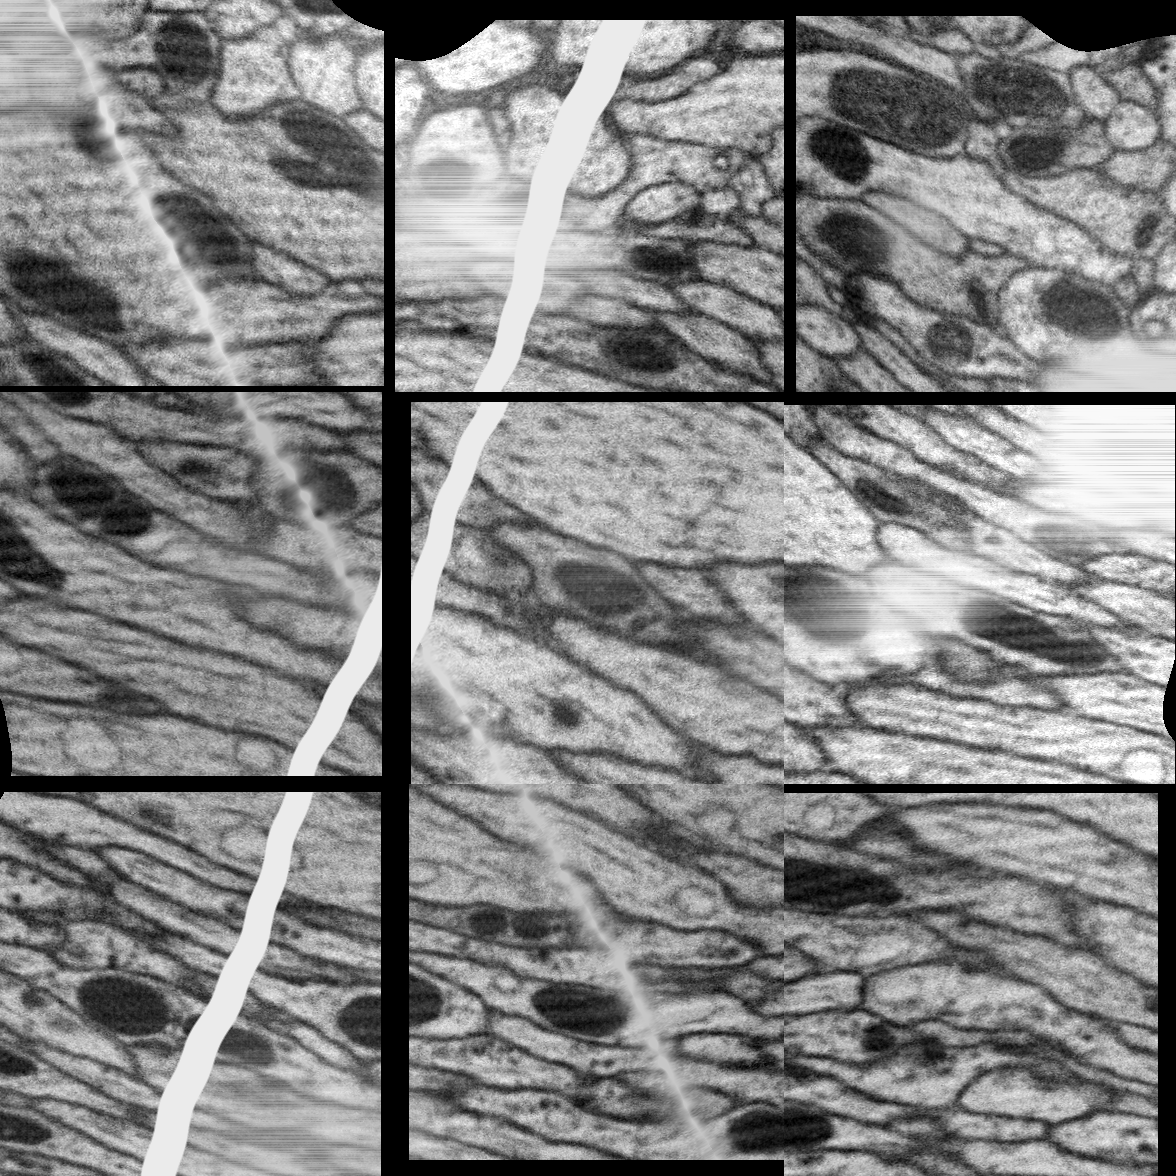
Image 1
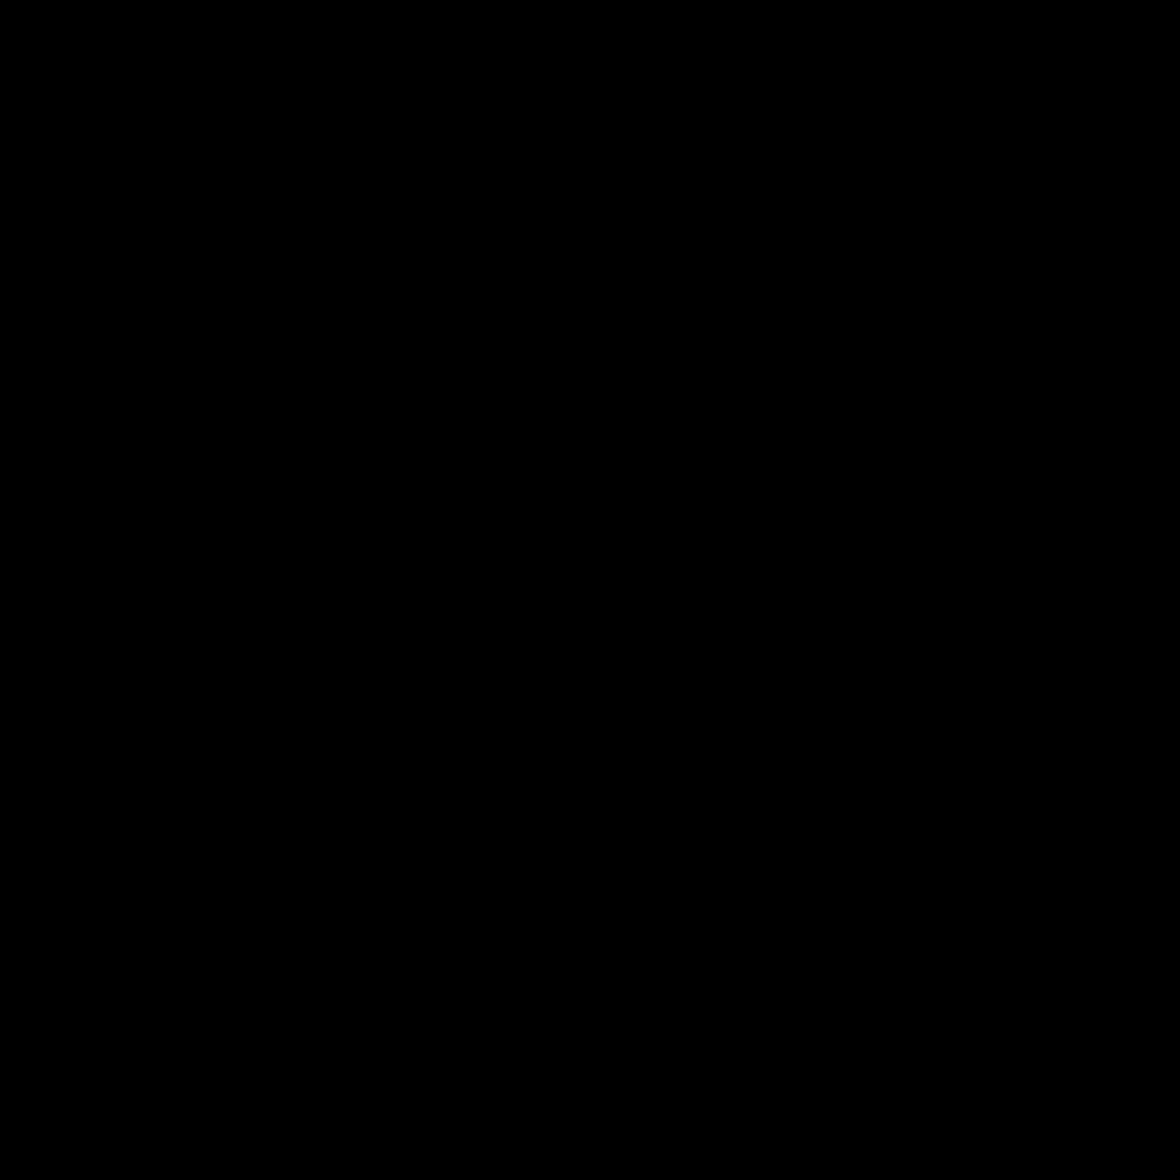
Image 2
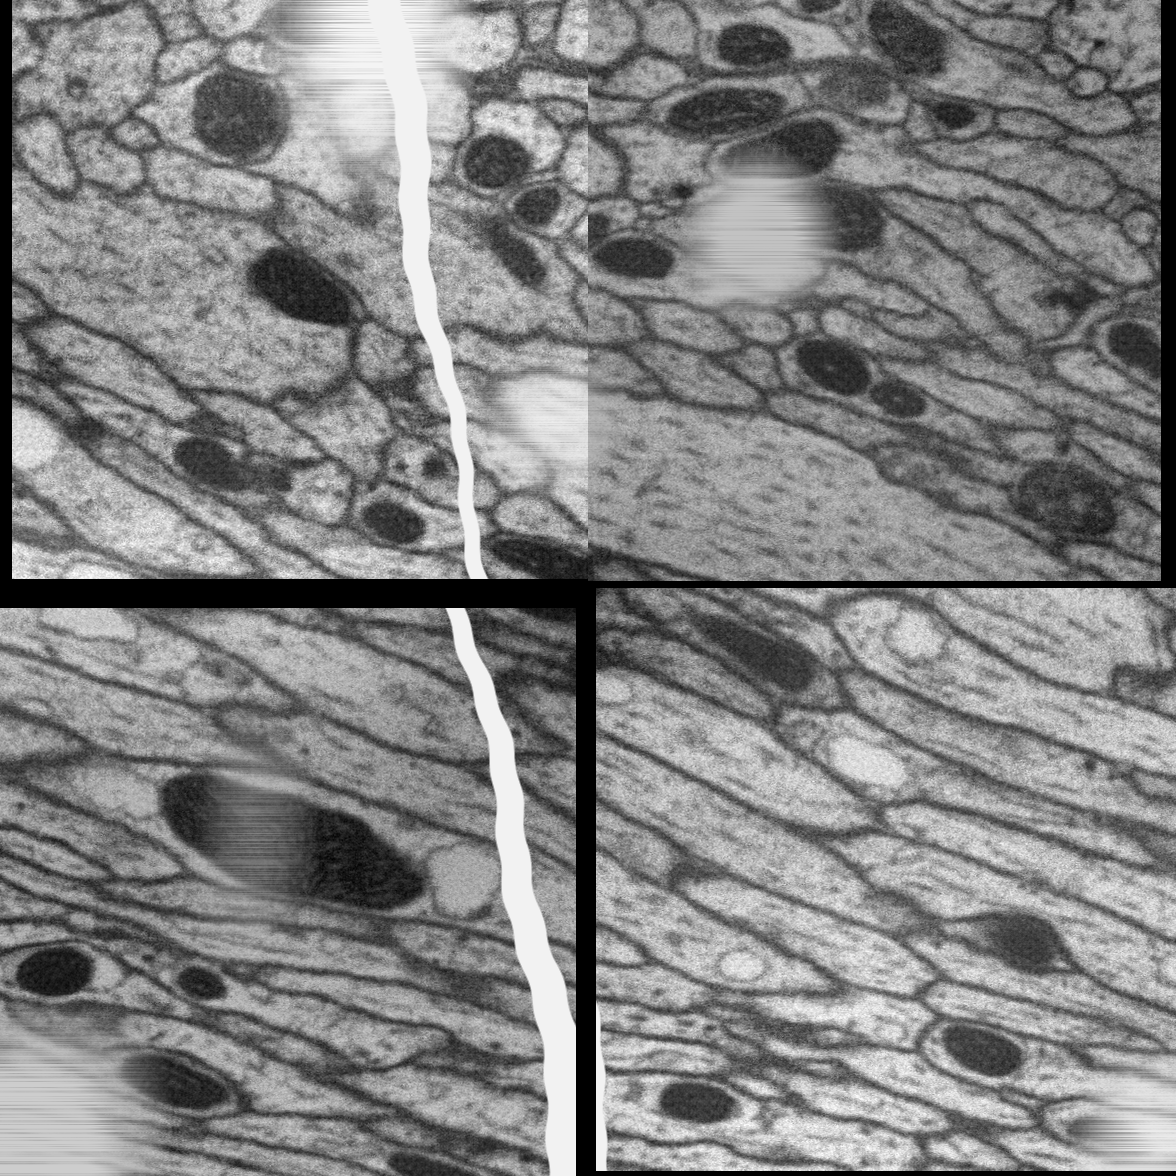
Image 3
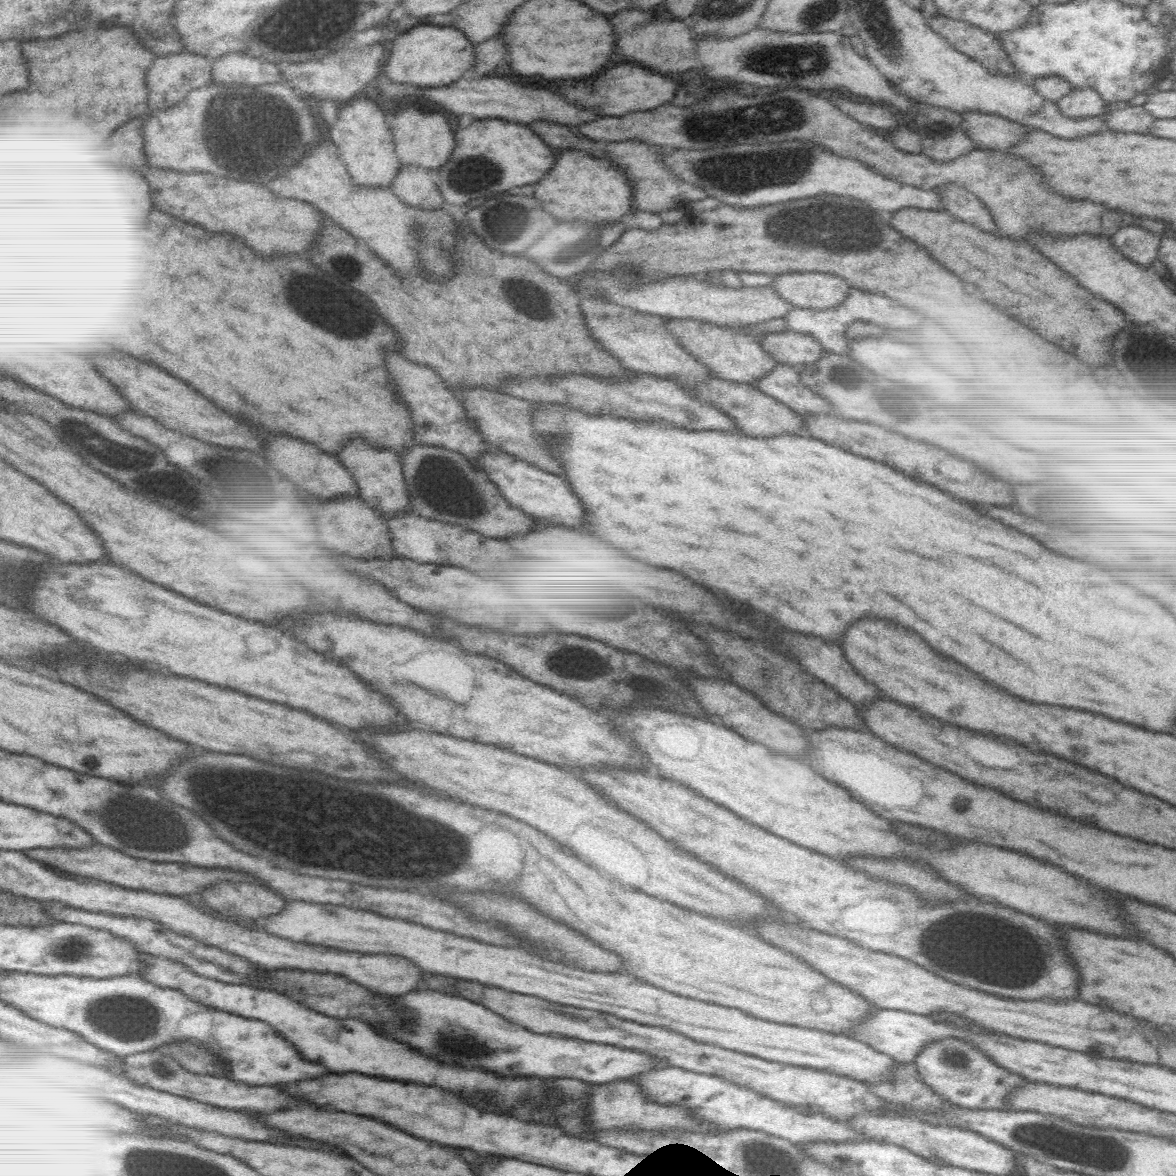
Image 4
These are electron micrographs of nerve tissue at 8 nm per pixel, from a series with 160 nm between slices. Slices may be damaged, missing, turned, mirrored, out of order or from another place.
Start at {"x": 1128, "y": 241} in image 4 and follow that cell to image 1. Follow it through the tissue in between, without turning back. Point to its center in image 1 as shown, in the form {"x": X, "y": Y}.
{"x": 1174, "y": 265}

